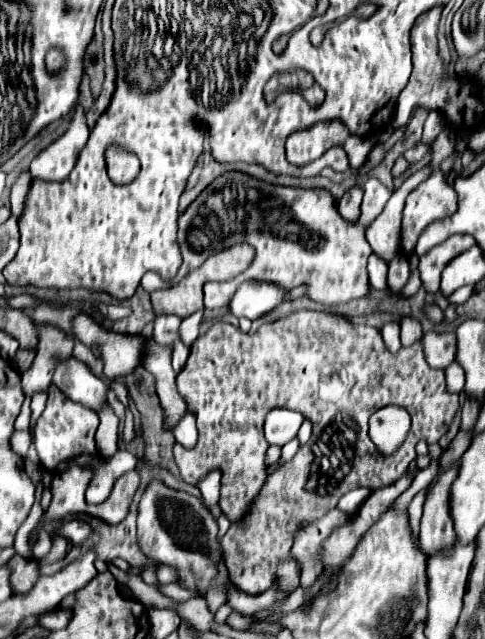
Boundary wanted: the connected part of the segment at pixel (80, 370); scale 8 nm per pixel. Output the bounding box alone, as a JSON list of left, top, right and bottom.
[53,359,109,411]

